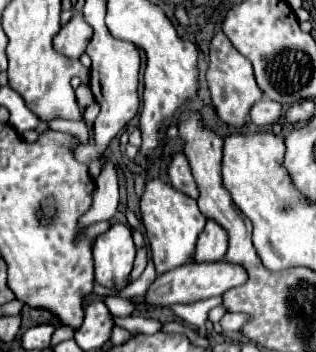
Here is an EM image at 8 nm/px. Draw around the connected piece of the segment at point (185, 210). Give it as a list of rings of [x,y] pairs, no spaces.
[[[149,178],[145,182],[143,196],[139,198],[139,208],[141,208],[141,218],[145,224],[145,234],[147,234],[147,242],[151,248],[151,258],[155,262],[157,274],[187,264],[195,248],[195,240],[207,222],[205,216],[199,212],[197,202],[191,200],[187,194],[175,190],[167,180]]]

